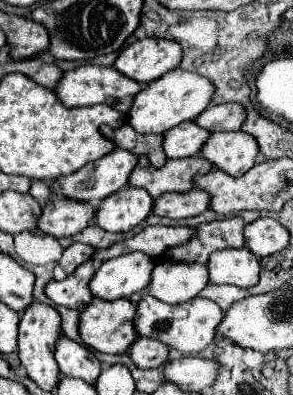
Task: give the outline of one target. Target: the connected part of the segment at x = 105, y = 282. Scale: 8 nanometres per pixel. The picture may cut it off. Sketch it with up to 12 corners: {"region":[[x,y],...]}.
{"region":[[143,252],[121,254],[97,268],[93,296],[109,302],[141,292],[153,266]]}

